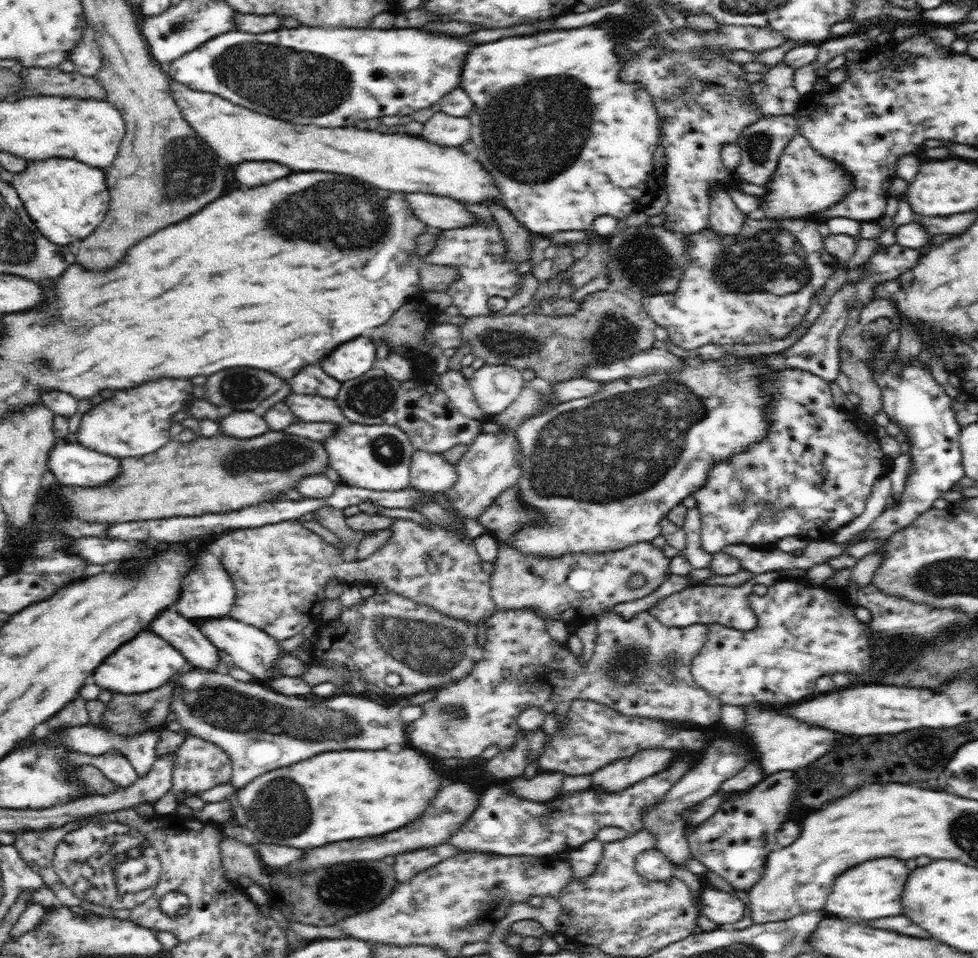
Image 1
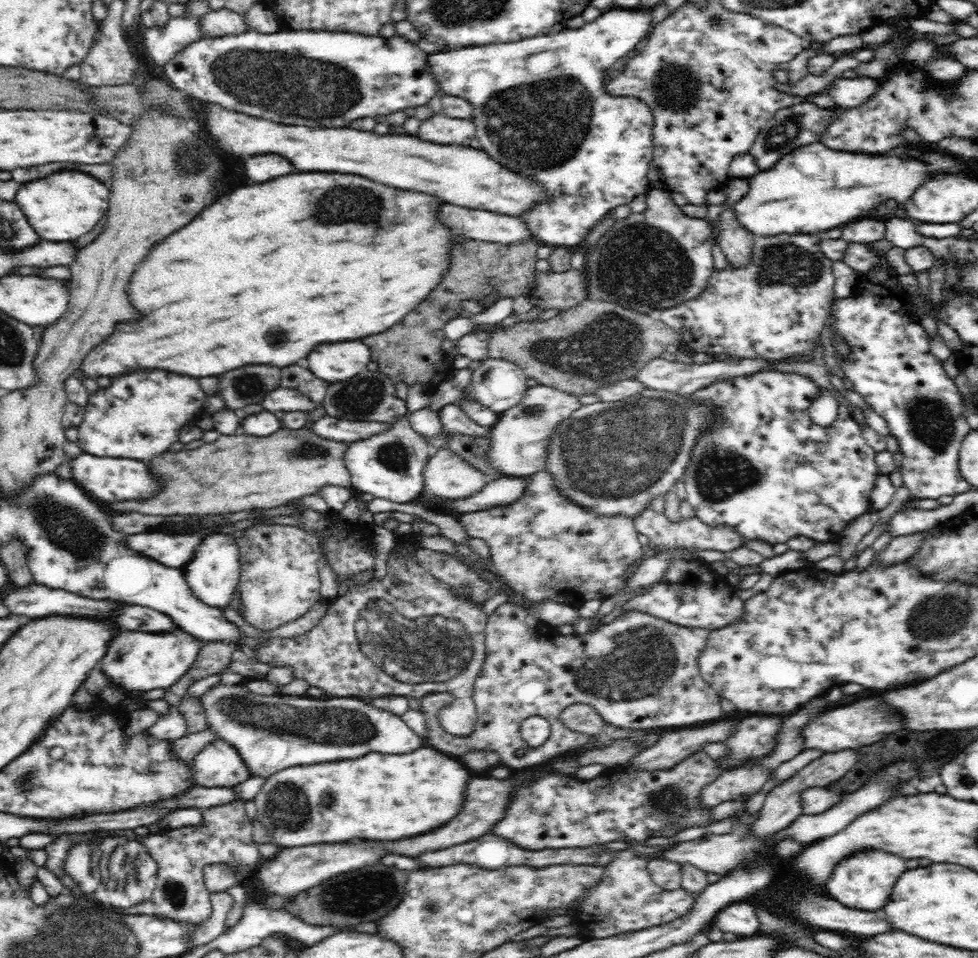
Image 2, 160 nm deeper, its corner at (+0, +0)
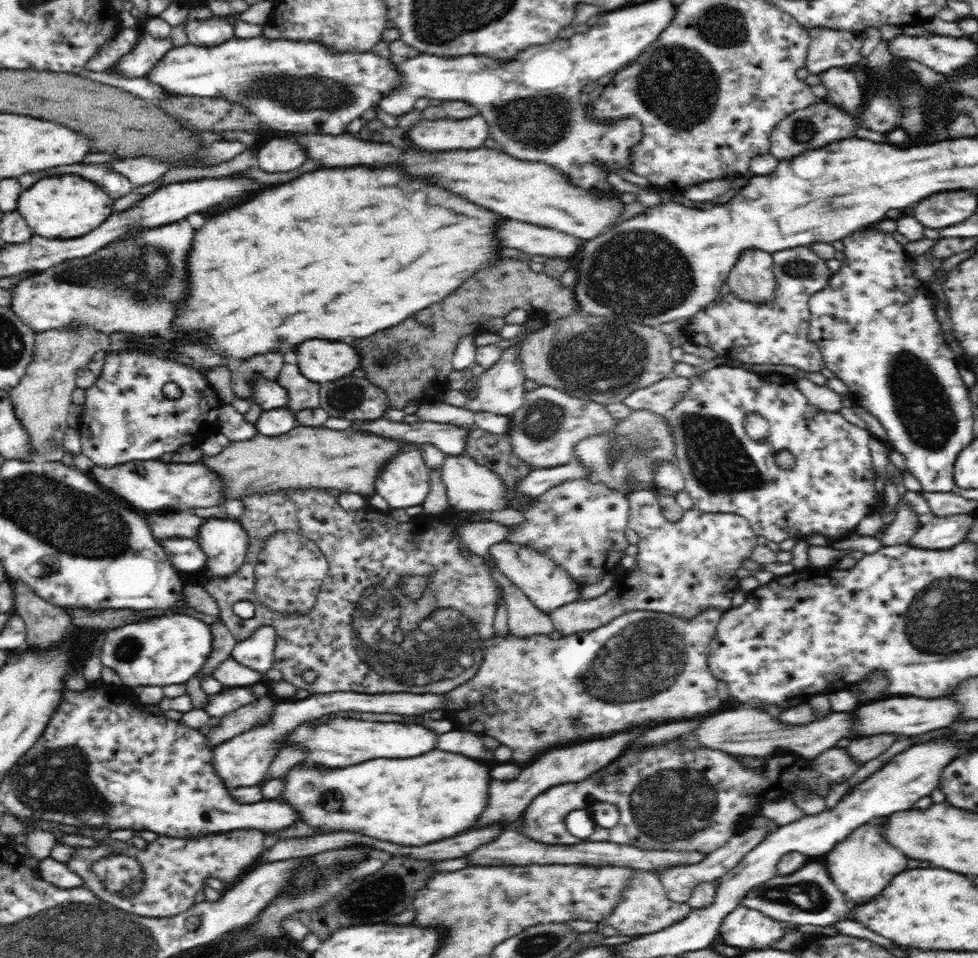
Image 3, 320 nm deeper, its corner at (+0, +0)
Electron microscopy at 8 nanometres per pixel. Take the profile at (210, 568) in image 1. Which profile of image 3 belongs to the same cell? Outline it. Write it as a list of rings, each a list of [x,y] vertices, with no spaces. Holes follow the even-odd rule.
[[[209,517],[200,526],[197,542],[207,558],[203,580],[236,572],[246,556],[250,535],[238,519]]]

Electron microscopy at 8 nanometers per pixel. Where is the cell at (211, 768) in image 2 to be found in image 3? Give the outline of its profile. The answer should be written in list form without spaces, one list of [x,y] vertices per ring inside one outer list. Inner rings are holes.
[[[339,692],[321,695],[310,695],[305,699],[284,699],[275,706],[272,716],[258,727],[243,732],[234,738],[228,739],[213,750],[213,765],[218,776],[231,790],[242,787],[256,786],[266,778],[270,763],[287,741],[287,736],[300,725],[310,723],[324,714],[356,710],[356,712],[376,712],[376,714],[424,714],[431,710],[448,710],[445,694],[412,694],[412,693],[382,693],[360,694],[357,692]]]

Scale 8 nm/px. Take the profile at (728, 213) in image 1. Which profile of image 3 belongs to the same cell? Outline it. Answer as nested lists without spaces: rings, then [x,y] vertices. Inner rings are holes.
[[[758,249],[742,253],[731,268],[725,284],[734,297],[748,303],[765,305],[777,299],[777,278],[773,255]]]

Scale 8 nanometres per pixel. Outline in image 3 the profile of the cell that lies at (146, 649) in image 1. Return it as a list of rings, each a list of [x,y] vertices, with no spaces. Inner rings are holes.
[[[166,613],[124,624],[107,632],[101,661],[120,675],[123,686],[164,686],[187,683],[204,668],[213,649],[211,625],[188,614]]]

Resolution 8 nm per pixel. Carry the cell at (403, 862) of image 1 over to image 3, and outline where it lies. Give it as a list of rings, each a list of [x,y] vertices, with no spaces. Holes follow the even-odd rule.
[[[510,828],[496,840],[469,854],[469,861],[480,866],[524,866],[530,864],[587,864],[588,866],[629,866],[639,871],[656,871],[676,864],[698,864],[707,857],[700,852],[676,853],[672,851],[644,850],[635,846],[609,842],[581,842],[577,845],[542,844]]]

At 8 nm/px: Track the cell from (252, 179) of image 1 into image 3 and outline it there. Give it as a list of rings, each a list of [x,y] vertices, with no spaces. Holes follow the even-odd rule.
[[[271,139],[257,146],[257,161],[264,172],[292,172],[300,168],[308,154],[300,148],[298,142],[292,140]]]

